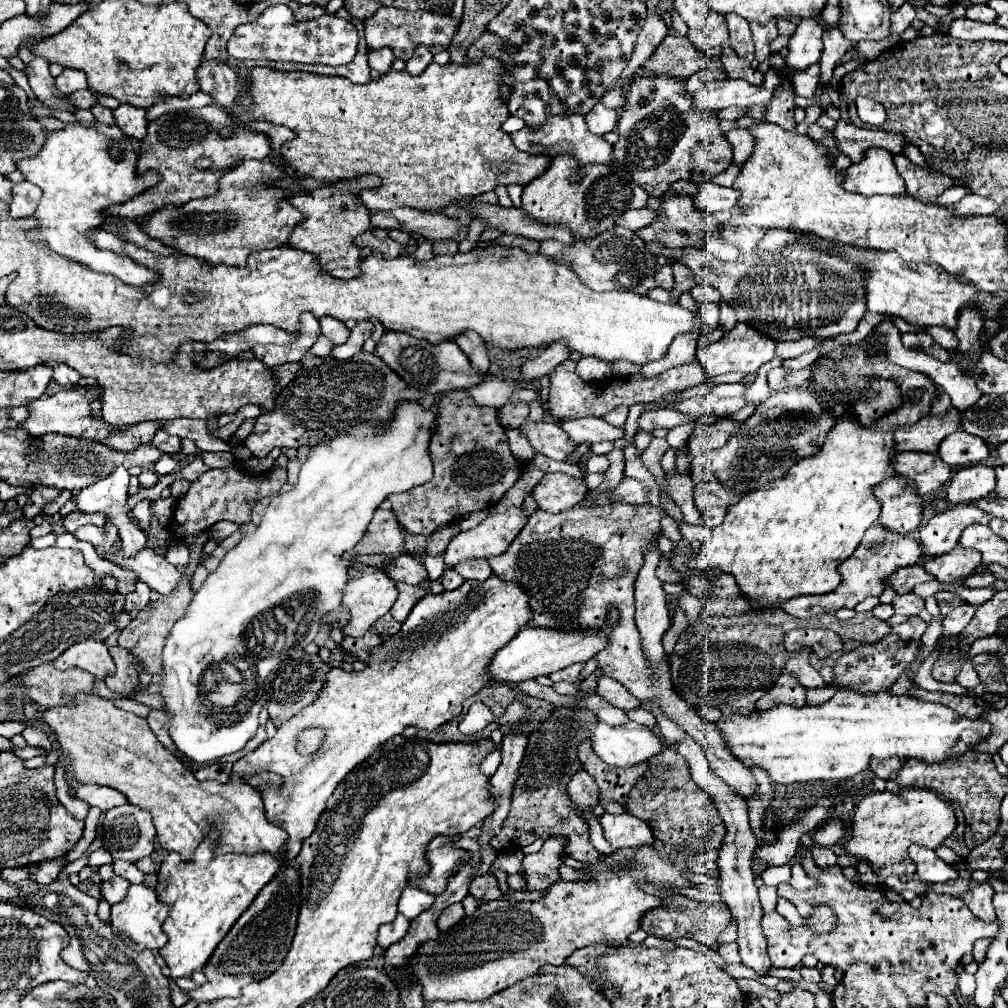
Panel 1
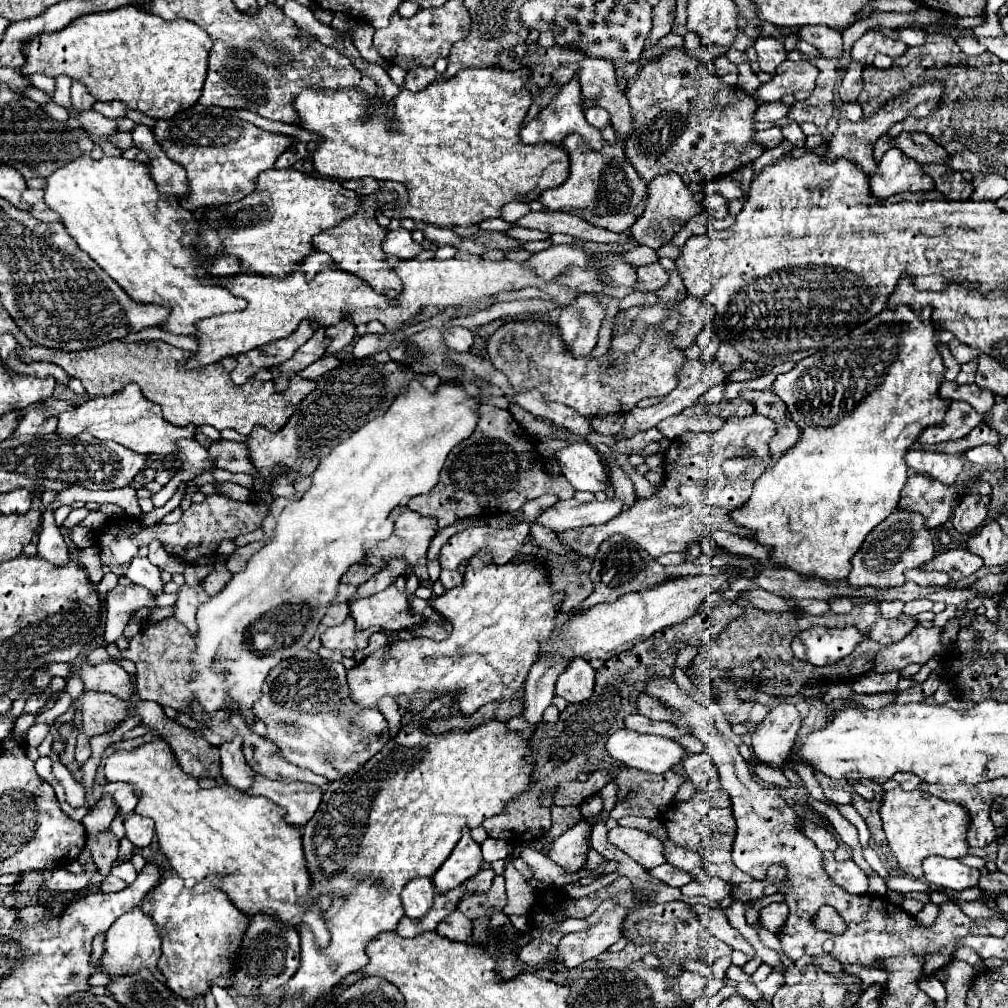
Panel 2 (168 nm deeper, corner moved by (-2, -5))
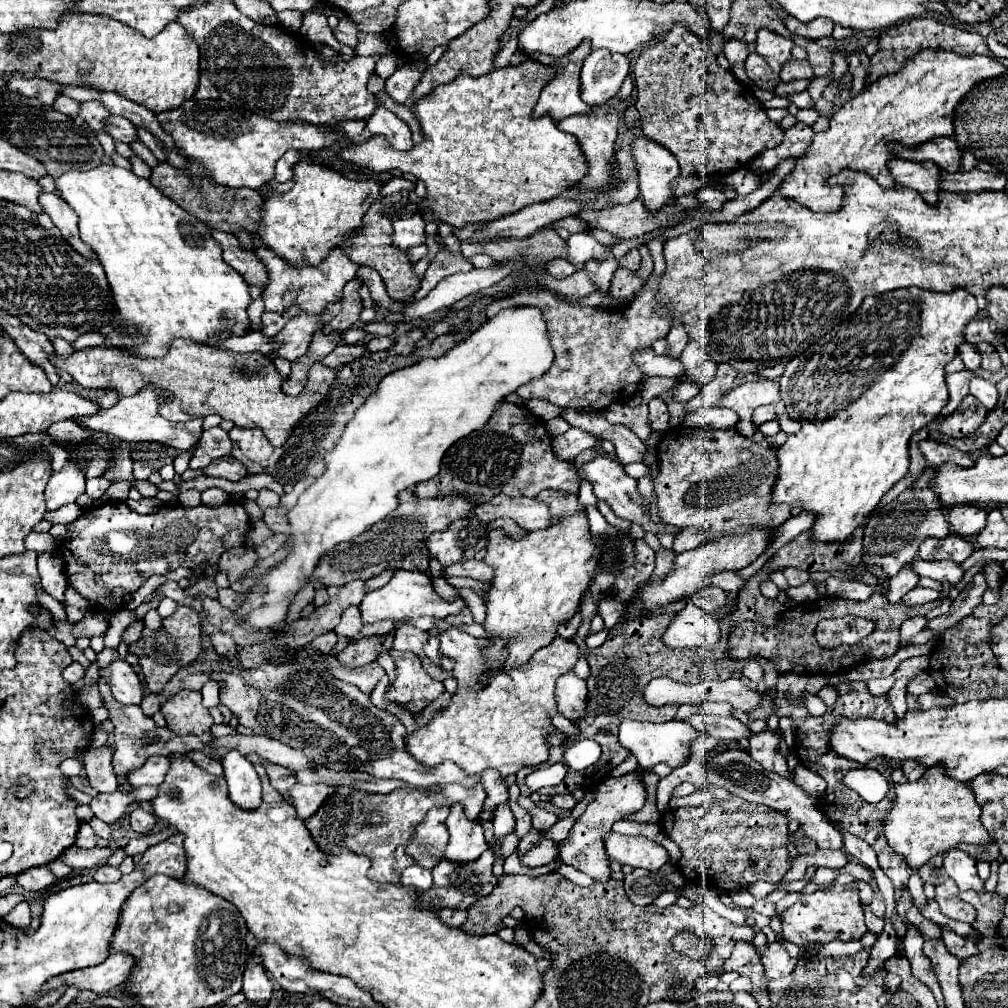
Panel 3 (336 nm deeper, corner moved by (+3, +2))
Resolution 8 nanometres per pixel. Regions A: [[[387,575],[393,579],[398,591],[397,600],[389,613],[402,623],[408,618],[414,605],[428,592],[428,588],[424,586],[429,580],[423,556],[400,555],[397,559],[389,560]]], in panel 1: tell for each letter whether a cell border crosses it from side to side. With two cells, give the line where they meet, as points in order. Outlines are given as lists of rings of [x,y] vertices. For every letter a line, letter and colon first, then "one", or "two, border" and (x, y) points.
A: two, border (395, 583), (403, 581), (423, 585)

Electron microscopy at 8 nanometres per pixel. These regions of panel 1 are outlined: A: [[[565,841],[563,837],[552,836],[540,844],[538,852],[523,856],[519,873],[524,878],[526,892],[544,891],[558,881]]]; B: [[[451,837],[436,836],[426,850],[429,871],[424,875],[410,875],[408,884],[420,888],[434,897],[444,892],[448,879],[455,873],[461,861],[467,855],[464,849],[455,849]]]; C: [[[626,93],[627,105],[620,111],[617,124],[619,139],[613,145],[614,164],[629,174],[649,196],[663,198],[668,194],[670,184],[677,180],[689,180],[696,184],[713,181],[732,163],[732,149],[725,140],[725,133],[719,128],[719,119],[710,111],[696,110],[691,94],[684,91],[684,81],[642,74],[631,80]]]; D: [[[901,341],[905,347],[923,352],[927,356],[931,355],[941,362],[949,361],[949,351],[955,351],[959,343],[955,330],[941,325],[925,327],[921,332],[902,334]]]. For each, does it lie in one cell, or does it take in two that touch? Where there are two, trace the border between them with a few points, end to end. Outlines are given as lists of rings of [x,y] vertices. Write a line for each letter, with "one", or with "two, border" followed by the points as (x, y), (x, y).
A: one
B: one
C: one
D: two, border (924, 331), (936, 341), (948, 351)

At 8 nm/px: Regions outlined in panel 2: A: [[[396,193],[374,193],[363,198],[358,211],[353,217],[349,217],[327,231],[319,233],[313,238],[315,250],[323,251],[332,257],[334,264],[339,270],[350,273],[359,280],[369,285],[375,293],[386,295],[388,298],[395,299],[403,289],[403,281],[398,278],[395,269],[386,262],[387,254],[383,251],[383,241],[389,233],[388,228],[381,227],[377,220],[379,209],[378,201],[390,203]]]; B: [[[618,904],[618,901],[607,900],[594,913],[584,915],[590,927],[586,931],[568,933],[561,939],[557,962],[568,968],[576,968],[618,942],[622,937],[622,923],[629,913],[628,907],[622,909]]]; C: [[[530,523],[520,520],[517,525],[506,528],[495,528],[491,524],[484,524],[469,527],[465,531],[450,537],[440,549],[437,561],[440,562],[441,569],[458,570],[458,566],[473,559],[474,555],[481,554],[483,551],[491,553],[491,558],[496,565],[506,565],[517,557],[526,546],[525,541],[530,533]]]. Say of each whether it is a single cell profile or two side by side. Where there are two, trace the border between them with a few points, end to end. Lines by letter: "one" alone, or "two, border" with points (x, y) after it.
A: one
B: one
C: one

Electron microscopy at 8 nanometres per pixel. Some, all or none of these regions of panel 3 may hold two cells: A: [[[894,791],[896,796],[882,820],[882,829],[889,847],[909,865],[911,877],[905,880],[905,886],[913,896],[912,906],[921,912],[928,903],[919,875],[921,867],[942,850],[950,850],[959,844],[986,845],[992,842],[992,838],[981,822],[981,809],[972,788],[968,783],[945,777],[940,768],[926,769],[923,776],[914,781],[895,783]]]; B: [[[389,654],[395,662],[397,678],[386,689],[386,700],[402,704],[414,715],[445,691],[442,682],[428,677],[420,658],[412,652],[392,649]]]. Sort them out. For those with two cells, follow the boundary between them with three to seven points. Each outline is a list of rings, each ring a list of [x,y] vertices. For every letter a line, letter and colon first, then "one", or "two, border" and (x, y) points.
A: one
B: one

